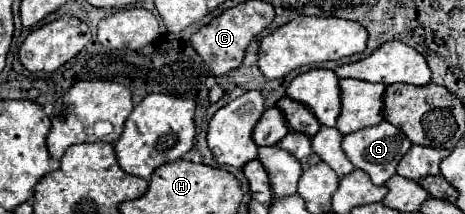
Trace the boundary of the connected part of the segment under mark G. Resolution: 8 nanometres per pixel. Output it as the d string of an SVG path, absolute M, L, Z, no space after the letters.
M381 122L381 124L373 126L373 128L363 128L359 132L347 134L343 138L343 150L345 150L347 158L351 160L351 164L355 168L365 170L371 176L371 180L375 182L375 186L385 184L395 174L395 168L397 168L399 160L407 154L409 148L411 148L409 138L389 122Z

